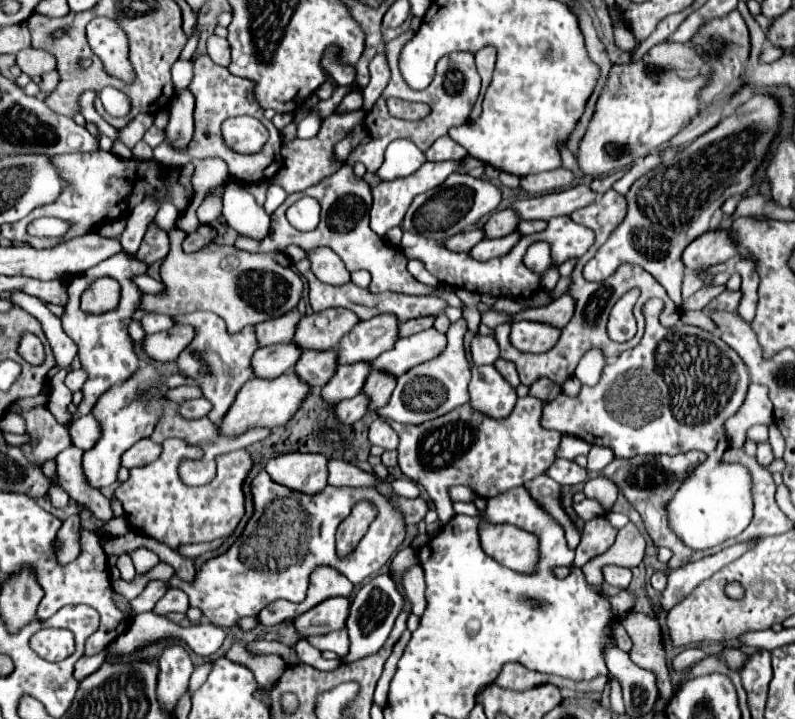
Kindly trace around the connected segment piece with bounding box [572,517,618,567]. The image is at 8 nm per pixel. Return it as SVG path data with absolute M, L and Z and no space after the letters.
M596 517L596 519L588 521L582 529L582 537L576 547L576 559L572 565L582 567L592 557L608 551L616 539L616 533L618 533L618 529L614 529L606 517Z

